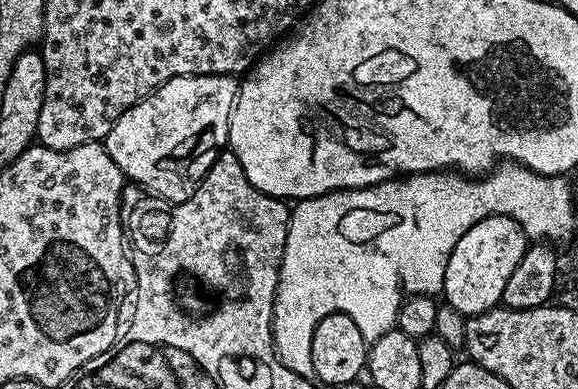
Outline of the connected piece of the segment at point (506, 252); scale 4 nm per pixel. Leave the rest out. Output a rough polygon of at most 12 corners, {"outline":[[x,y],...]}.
{"outline":[[510,216],[478,220],[450,252],[443,301],[501,305],[529,245]]}

